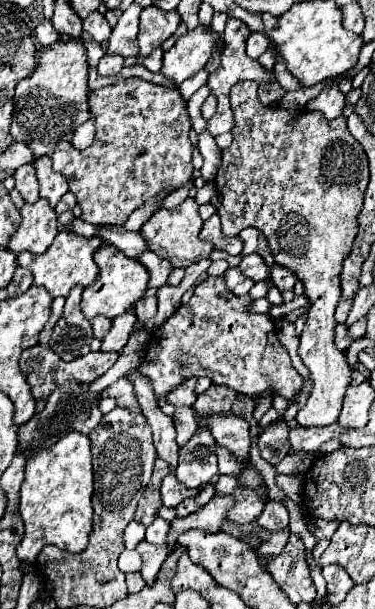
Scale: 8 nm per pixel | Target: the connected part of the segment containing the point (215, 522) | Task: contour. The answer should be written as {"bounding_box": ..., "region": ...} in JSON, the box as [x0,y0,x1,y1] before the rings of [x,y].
{"bounding_box":[166,496,230,552],"region":[[[214,496],[206,506],[202,506],[198,512],[188,514],[186,518],[176,518],[172,520],[172,528],[168,534],[166,546],[170,552],[178,546],[178,536],[184,534],[186,530],[204,530],[204,532],[220,532],[222,520],[226,518],[226,508],[230,508],[230,500],[226,496]]]}

